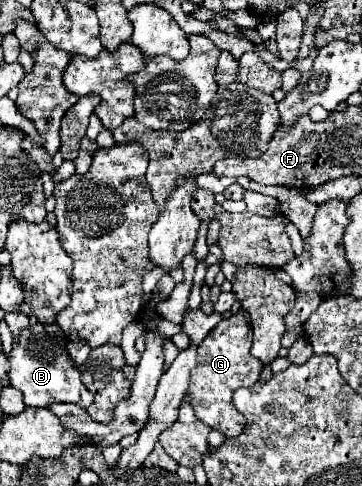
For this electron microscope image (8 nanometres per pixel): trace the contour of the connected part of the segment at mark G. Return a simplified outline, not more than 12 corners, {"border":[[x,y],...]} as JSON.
{"border":[[242,310],[198,346],[190,378],[196,418],[238,436],[232,402],[260,380],[250,354],[252,326]]}

